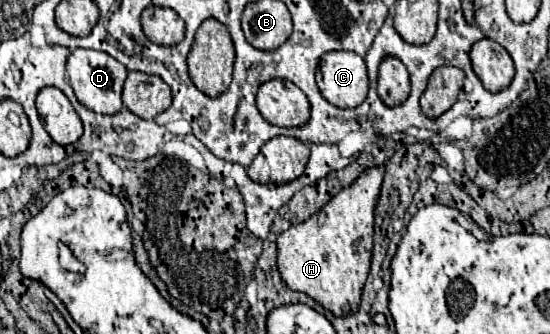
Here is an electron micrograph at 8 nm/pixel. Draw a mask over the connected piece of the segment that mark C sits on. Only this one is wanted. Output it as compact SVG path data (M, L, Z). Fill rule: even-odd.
M348 50L326 52L316 70L316 84L330 104L356 108L368 94L364 58Z

